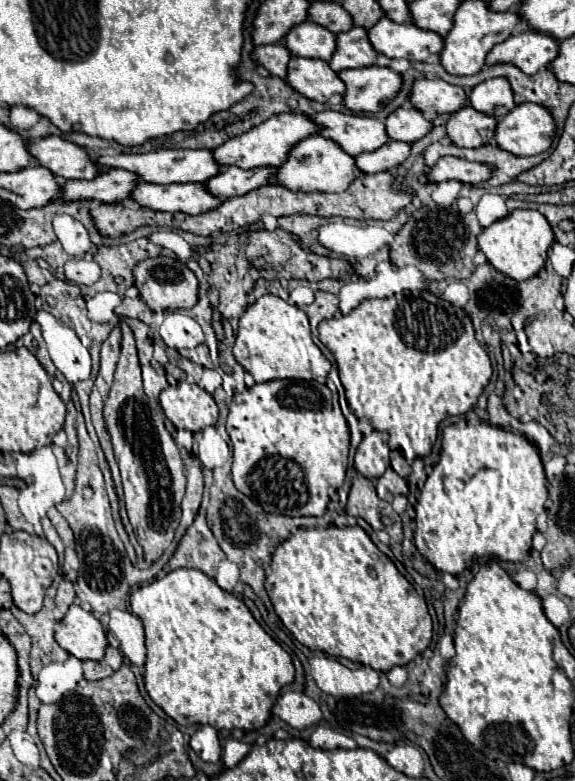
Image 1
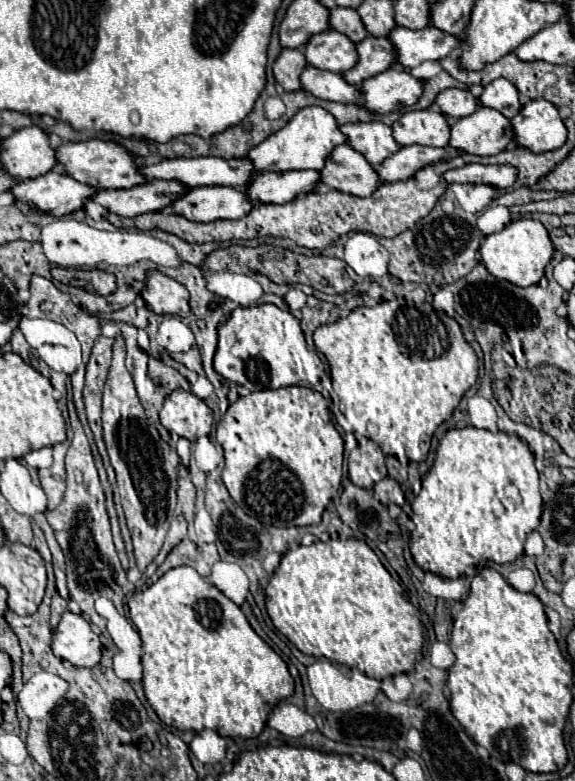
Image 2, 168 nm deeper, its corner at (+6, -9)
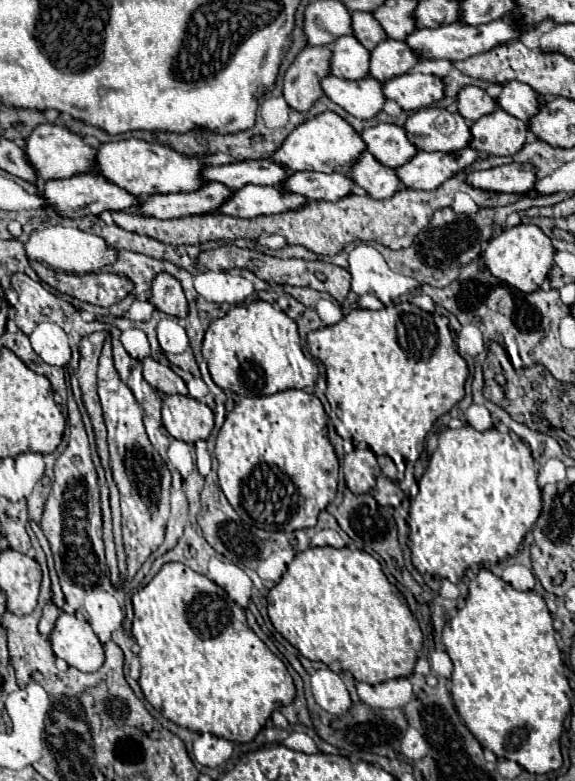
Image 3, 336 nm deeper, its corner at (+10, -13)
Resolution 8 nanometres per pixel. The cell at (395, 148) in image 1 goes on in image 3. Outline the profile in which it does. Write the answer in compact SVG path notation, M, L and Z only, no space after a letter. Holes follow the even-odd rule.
M472 147L454 151L454 153L418 151L414 159L398 167L396 171L406 187L432 191L432 189L438 189L438 185L442 185L452 175L470 167L478 159L480 159L480 151Z

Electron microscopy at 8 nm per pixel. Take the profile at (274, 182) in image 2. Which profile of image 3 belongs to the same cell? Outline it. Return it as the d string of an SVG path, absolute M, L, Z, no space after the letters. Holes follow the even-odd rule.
M302 171L302 173L292 173L284 181L286 191L300 193L308 197L310 201L338 201L346 195L352 193L354 181L350 181L348 175L340 173L314 173L314 171Z

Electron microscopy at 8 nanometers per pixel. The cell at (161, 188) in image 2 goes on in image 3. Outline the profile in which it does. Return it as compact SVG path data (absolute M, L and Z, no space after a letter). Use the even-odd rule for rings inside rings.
M208 183L194 193L168 193L148 197L140 205L140 213L154 215L158 219L206 215L218 211L218 205L222 205L230 193L234 193L234 189L226 189L222 183Z

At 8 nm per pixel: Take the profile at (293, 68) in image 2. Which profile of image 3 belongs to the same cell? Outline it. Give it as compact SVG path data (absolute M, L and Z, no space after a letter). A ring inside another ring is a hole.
M326 45L306 47L284 75L284 99L286 99L286 103L294 111L300 111L300 113L308 111L324 95L320 81L326 75L330 75L330 47L326 47Z

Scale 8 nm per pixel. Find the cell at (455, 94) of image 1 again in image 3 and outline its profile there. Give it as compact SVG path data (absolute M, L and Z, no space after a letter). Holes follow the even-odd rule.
M464 87L458 95L458 113L468 121L478 121L480 117L490 115L496 107L496 99L482 87Z

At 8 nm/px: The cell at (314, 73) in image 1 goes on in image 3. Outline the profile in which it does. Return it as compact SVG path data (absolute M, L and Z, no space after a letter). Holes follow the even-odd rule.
M328 75L322 79L322 89L326 97L330 97L334 103L338 103L342 109L346 109L350 115L358 119L372 119L382 111L386 103L382 85L384 83L374 77L366 77L360 81L346 81Z

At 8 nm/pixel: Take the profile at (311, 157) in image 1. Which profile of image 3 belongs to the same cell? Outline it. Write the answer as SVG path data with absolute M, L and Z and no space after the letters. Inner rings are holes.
M362 153L354 169L350 171L350 177L360 185L362 189L368 191L370 197L374 199L386 199L404 189L402 181L398 181L396 169L386 169L372 153Z

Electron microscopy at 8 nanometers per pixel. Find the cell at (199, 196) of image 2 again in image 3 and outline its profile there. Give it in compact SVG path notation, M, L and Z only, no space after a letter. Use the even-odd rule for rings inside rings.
M246 185L238 189L232 199L228 199L220 213L232 215L232 217L258 217L258 215L272 215L272 213L286 213L290 209L302 209L308 199L284 191L282 187L258 187L258 185Z

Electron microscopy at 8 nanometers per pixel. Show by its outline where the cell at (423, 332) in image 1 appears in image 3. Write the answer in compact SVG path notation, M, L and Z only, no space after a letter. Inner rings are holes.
M404 301L404 303L398 303L398 307L392 307L392 309L382 309L382 311L368 311L368 309L352 309L342 321L338 321L336 325L330 325L330 327L320 327L312 333L308 333L308 351L312 357L320 359L326 367L326 398L331 406L331 414L329 415L331 422L333 423L336 432L343 439L351 439L353 441L366 441L370 445L370 449L376 453L376 455L388 455L392 457L398 473L398 481L403 480L406 469L406 463L414 463L422 449L424 449L424 439L426 439L426 433L430 431L430 427L434 425L434 421L448 413L462 397L464 397L464 381L466 381L466 375L468 375L468 367L466 367L466 361L458 355L456 347L454 347L454 339L450 335L450 329L448 329L448 319L444 315L438 315L438 313L426 313L418 307L414 307L412 303Z

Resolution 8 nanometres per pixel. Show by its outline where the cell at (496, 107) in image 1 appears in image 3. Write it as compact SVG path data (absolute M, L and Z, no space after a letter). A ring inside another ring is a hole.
M508 81L502 89L502 95L498 97L498 105L510 115L528 121L530 117L534 117L534 113L538 113L540 93L526 83Z

